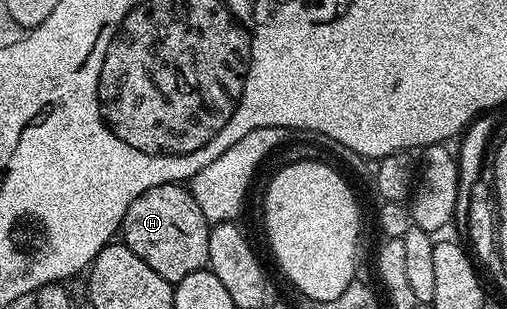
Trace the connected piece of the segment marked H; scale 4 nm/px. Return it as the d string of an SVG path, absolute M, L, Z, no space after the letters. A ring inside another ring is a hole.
M167 183L142 193L142 197L126 209L122 242L142 257L158 277L175 285L182 281L182 277L190 277L190 273L208 267L209 230L209 221L202 209L198 209L198 201L194 201L191 190L179 183Z

